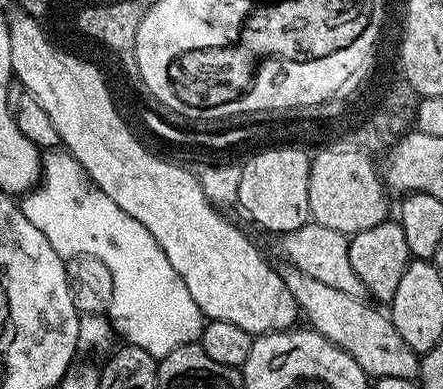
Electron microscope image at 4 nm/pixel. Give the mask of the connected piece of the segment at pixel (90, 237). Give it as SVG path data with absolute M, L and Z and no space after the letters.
M48 150L42 156L42 175L39 184L19 201L22 214L30 218L30 223L42 234L48 236L54 250L65 258L90 254L110 269L114 278L114 298L110 302L106 316L111 321L112 331L121 341L146 350L146 354L162 357L170 354L170 350L178 350L178 346L195 344L204 333L206 317L201 312L198 302L190 298L190 290L186 290L186 282L178 278L178 270L170 266L170 258L154 242L150 230L142 226L126 210L122 210L114 201L101 192L91 180L88 173L72 156L64 150Z

